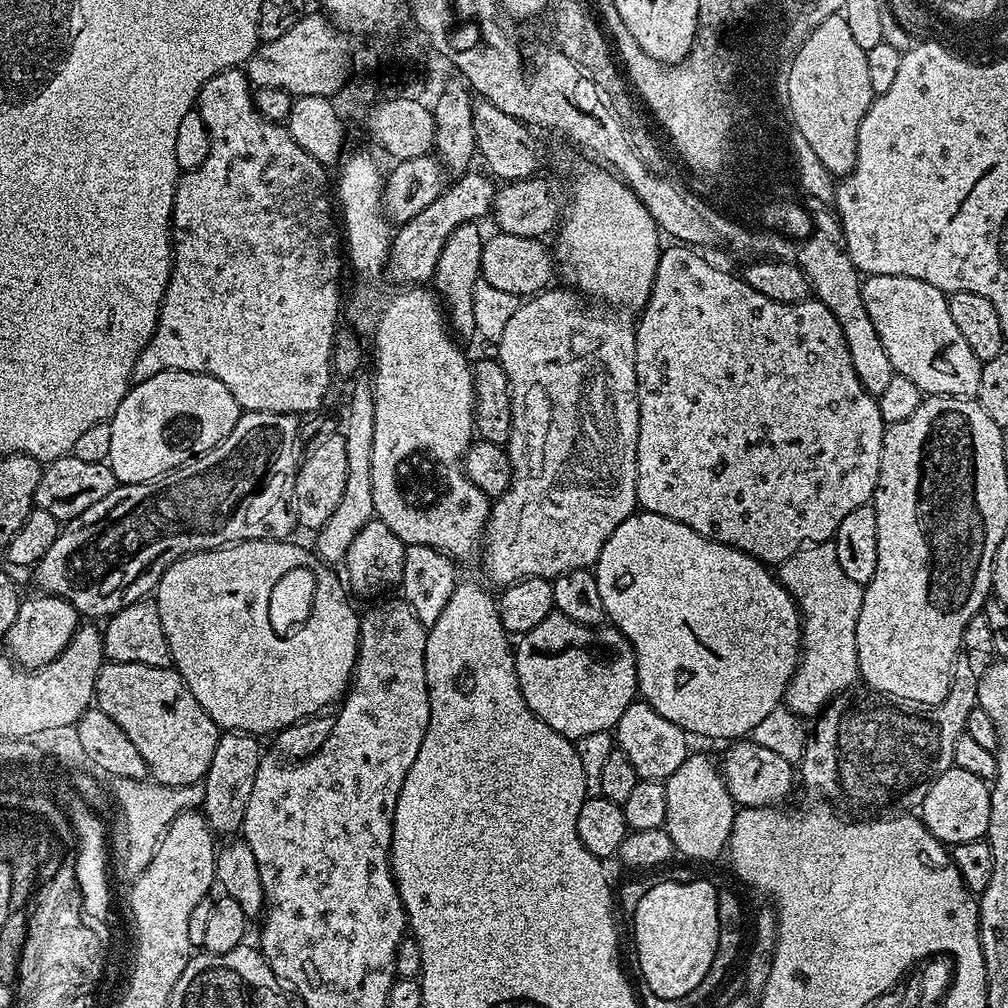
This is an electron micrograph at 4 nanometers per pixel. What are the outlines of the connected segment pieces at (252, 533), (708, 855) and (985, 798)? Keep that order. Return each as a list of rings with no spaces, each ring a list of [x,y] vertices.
[[[244,412],[238,418],[234,430],[230,430],[227,438],[218,446],[210,449],[209,452],[205,452],[203,456],[189,460],[187,464],[184,464],[181,468],[175,468],[173,472],[168,472],[159,480],[151,480],[145,484],[117,484],[114,490],[110,490],[110,494],[106,494],[106,498],[102,498],[102,502],[94,502],[94,506],[90,506],[90,510],[82,510],[82,514],[78,514],[78,518],[67,521],[61,527],[58,538],[54,538],[54,546],[50,546],[50,550],[46,550],[46,554],[34,566],[36,584],[40,587],[37,589],[41,593],[57,596],[66,602],[70,602],[70,606],[74,606],[74,610],[79,612],[81,617],[96,618],[92,616],[101,616],[101,618],[107,618],[134,602],[151,597],[155,593],[158,582],[165,570],[174,561],[181,560],[189,552],[203,552],[209,548],[223,548],[226,544],[237,544],[243,540],[289,539],[293,535],[291,533],[292,527],[295,529],[298,524],[292,491],[294,490],[298,467],[296,447],[300,444],[300,422],[297,417],[290,414]]]
[[[693,751],[682,762],[682,766],[678,766],[678,770],[674,770],[674,774],[670,774],[670,778],[664,781],[664,789],[666,790],[666,818],[663,828],[670,834],[673,849],[679,855],[681,852],[692,860],[716,860],[719,856],[723,857],[732,833],[738,805],[732,799],[724,781],[724,773],[718,767],[717,761],[715,764],[710,757]]]
[[[950,767],[928,788],[920,805],[920,819],[935,837],[947,845],[983,839],[988,832],[991,789],[983,778],[958,767]]]

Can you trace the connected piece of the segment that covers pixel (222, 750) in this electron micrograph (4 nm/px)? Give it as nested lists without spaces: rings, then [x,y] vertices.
[[[221,733],[214,748],[210,769],[202,781],[204,792],[201,809],[213,833],[237,833],[243,827],[246,803],[250,800],[251,791],[254,790],[254,781],[262,759],[259,744],[259,739],[249,733]]]

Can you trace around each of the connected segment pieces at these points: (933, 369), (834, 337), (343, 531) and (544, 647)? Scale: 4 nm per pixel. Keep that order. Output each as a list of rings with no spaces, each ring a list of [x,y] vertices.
[[[869,276],[861,283],[861,292],[897,375],[914,382],[928,396],[977,397],[983,361],[959,333],[951,317],[947,293],[921,279],[905,276]]]
[[[672,246],[676,248],[665,247],[660,254],[658,270],[654,274],[654,286],[650,290],[650,298],[644,303],[642,311],[639,313],[640,321],[635,321],[636,330],[636,385],[638,386],[638,470],[636,471],[636,502],[643,511],[657,512],[674,522],[682,522],[682,526],[690,526],[698,534],[702,534],[711,540],[717,540],[719,544],[725,544],[731,548],[742,550],[750,554],[761,564],[765,566],[778,566],[783,560],[788,560],[794,553],[799,552],[801,548],[810,544],[823,544],[831,541],[836,535],[838,526],[850,510],[858,510],[858,506],[869,503],[872,497],[876,495],[876,483],[878,482],[878,470],[881,462],[881,448],[884,441],[885,423],[878,410],[877,402],[874,396],[862,386],[851,370],[849,362],[849,348],[845,346],[845,335],[838,326],[834,314],[823,304],[821,300],[809,298],[800,300],[797,304],[783,304],[774,302],[766,298],[766,294],[758,294],[739,275],[731,276],[724,268],[719,268],[716,264],[711,264],[704,256],[699,256],[697,249],[692,246]]]
[[[364,382],[353,390],[348,413],[344,416],[342,435],[346,442],[346,490],[342,490],[342,502],[334,506],[334,514],[330,514],[327,522],[315,533],[314,552],[324,562],[343,561],[355,536],[374,516],[374,486],[370,482],[370,454],[374,450],[374,400],[371,383]]]
[[[554,610],[546,618],[542,618],[542,622],[538,622],[538,626],[534,626],[534,630],[530,630],[525,636],[519,637],[514,651],[516,653],[518,686],[522,690],[522,698],[526,698],[526,706],[539,720],[546,722],[546,726],[550,726],[550,730],[558,730],[558,734],[562,734],[567,740],[575,742],[581,740],[586,734],[598,734],[599,732],[607,732],[615,729],[618,718],[622,718],[622,714],[626,714],[626,706],[630,706],[632,701],[637,699],[636,655],[628,639],[617,628],[611,626],[595,628],[587,624],[579,624],[571,620],[566,614]]]

